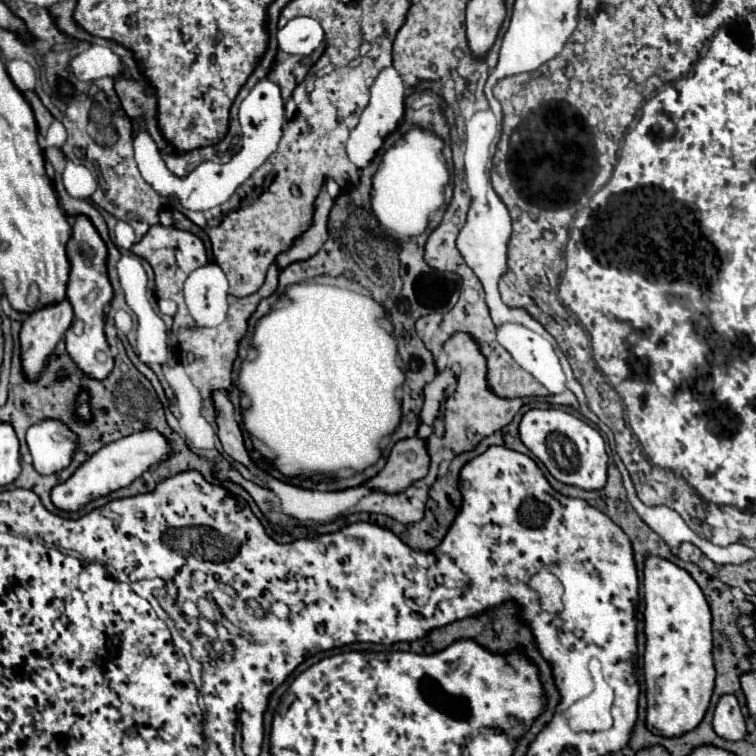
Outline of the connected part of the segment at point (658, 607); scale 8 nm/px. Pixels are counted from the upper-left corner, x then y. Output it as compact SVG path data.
M647 555L643 571L647 729L653 735L673 739L693 731L711 701L715 683L711 611L697 581L675 563Z

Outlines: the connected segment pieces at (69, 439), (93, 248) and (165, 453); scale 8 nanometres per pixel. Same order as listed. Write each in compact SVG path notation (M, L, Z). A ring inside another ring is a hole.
M45 419L27 431L33 467L41 475L59 473L69 467L77 451L77 435L59 419Z
M83 215L73 219L73 235L67 243L67 255L71 261L71 275L67 283L67 299L73 307L75 319L71 323L71 329L65 335L67 353L75 361L75 365L91 379L107 379L113 371L113 355L109 351L103 325L105 325L105 313L103 307L113 297L113 287L107 277L107 247L101 241L97 229L91 225L91 221Z
M157 429L137 431L133 435L127 435L127 437L119 439L119 441L115 441L115 443L109 443L109 445L101 447L67 481L53 487L51 501L53 501L55 507L59 507L63 511L77 511L95 497L109 495L111 491L127 487L133 479L141 477L147 469L159 465L161 461L169 459L171 455L173 455L171 453L171 443L163 433L159 433Z

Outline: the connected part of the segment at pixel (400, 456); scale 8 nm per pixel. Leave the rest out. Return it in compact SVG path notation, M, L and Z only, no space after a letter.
M411 437L393 445L387 465L375 477L367 479L363 487L381 493L401 493L415 481L423 479L427 475L427 469L429 455L425 449L425 441Z

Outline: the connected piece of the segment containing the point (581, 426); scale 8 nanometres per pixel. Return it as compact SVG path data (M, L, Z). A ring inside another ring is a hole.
M529 409L521 423L519 435L523 445L549 469L549 473L567 485L587 491L601 489L607 481L607 451L601 433L585 421L561 409Z

